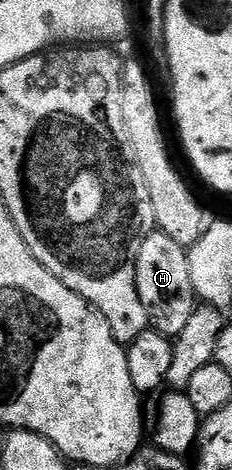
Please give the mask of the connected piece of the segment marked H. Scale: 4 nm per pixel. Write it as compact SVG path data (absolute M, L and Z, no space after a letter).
M157 230L150 233L146 242L142 242L142 250L138 250L136 285L138 298L142 298L142 306L146 306L149 325L163 336L180 336L198 307L198 297L190 282L188 248L174 242L174 238L165 232Z

